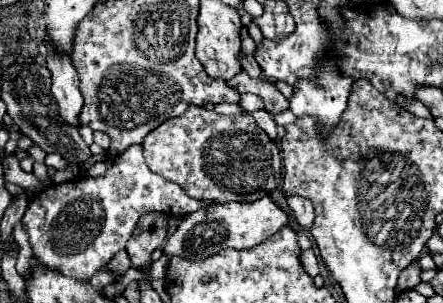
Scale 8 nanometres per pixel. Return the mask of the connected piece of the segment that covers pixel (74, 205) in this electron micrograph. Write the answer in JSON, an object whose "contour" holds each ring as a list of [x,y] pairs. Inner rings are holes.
{"contour":[[[133,145],[121,153],[107,175],[99,179],[83,175],[75,181],[39,191],[29,201],[21,223],[29,237],[33,257],[43,267],[59,271],[65,277],[91,279],[107,267],[117,251],[127,247],[143,215],[167,213],[169,217],[183,217],[213,205],[213,201],[191,199],[177,183],[153,173],[143,159],[141,145]]]}

